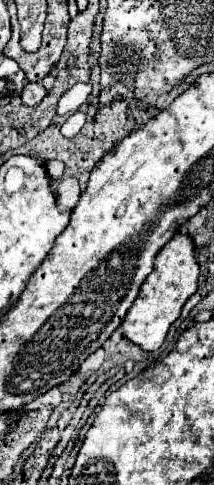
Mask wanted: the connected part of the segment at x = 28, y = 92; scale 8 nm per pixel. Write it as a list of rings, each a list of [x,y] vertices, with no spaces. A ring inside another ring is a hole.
[[[35,82],[35,84],[25,84],[25,88],[23,88],[23,94],[21,94],[21,100],[23,100],[23,104],[25,106],[37,106],[41,100],[43,100],[43,96],[47,94],[47,90],[43,88],[43,84],[39,84],[39,82]]]

